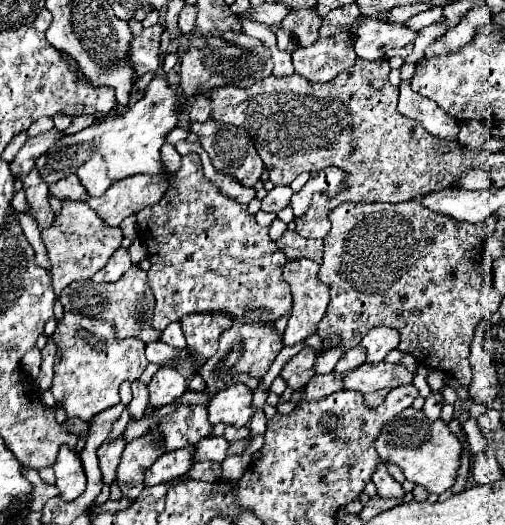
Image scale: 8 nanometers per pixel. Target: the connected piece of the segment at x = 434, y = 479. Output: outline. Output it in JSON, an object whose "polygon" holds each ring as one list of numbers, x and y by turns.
{"polygon":[[408,407,398,417,388,421,382,427,374,447,378,451,378,457,384,463,398,465,408,481,412,481,414,485,426,487,430,493,440,495,446,489,450,489,456,481,456,473,458,473,458,467,460,467,462,445,450,433,446,423,442,423,440,419,430,421,422,411,416,411,416,409]]}

